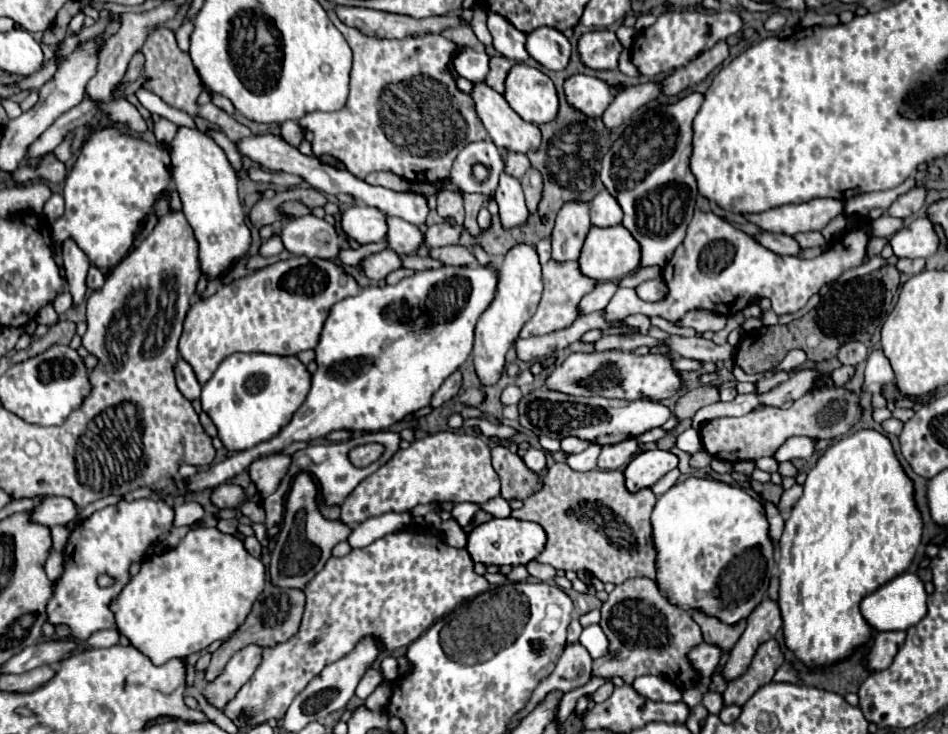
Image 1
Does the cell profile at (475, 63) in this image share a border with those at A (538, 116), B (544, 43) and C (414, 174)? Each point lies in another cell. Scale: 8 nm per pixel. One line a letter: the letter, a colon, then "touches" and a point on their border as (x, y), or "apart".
A: apart
B: apart
C: touches (451, 61)

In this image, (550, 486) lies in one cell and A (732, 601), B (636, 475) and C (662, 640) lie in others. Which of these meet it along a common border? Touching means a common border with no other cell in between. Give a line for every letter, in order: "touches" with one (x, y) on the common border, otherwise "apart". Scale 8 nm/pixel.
A: touches (653, 540)
B: touches (628, 489)
C: touches (637, 577)

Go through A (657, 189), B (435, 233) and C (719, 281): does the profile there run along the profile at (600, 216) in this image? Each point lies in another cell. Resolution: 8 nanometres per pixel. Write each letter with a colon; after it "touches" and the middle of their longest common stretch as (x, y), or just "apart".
A: touches (618, 204)
B: apart
C: apart

